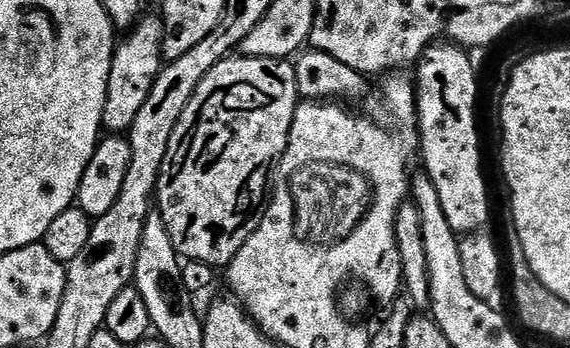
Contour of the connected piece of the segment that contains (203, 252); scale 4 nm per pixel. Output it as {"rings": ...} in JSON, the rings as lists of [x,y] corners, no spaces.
{"rings":[[[240,55],[224,59],[218,65],[214,65],[214,69],[210,69],[210,73],[206,73],[206,77],[202,81],[202,85],[198,85],[194,97],[190,97],[190,105],[186,105],[186,109],[174,129],[174,137],[170,137],[170,149],[166,149],[166,161],[162,161],[154,196],[162,221],[166,221],[170,241],[181,260],[202,262],[213,269],[224,269],[231,263],[232,258],[238,253],[238,249],[242,249],[242,245],[246,245],[250,233],[254,233],[254,229],[258,229],[260,219],[264,215],[266,200],[270,195],[270,180],[273,178],[274,168],[279,164],[280,158],[284,156],[285,149],[288,148],[288,134],[292,128],[297,106],[296,69],[289,60],[259,59],[249,55]]]}

